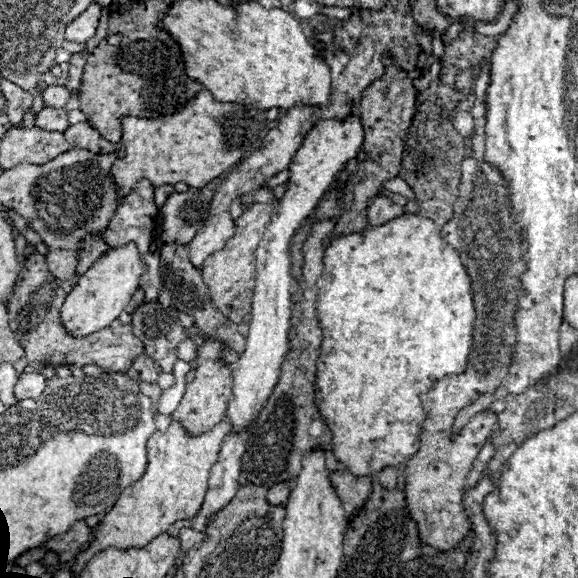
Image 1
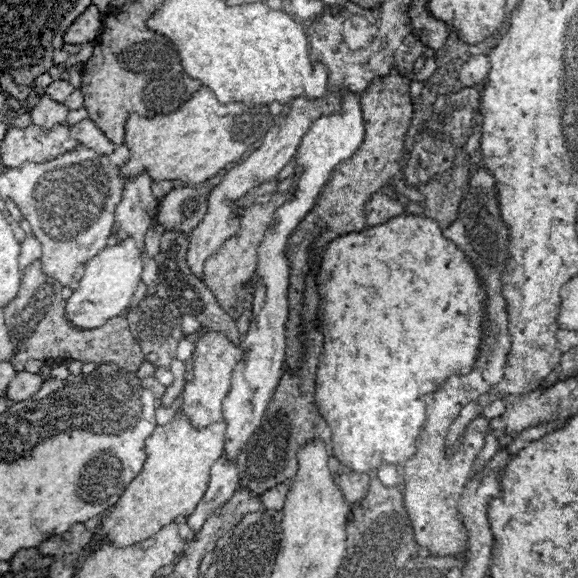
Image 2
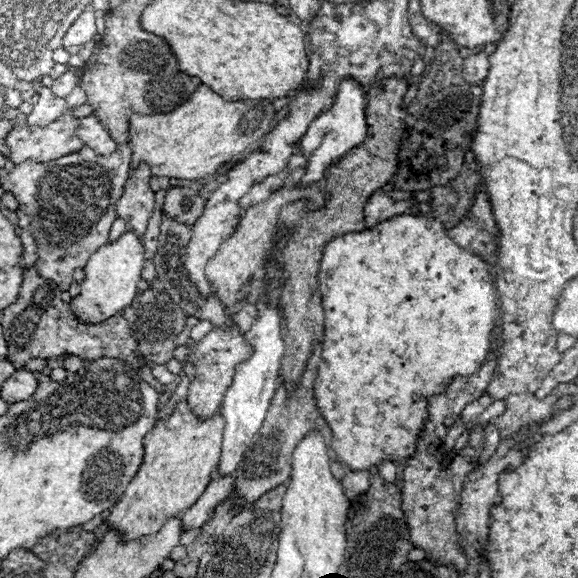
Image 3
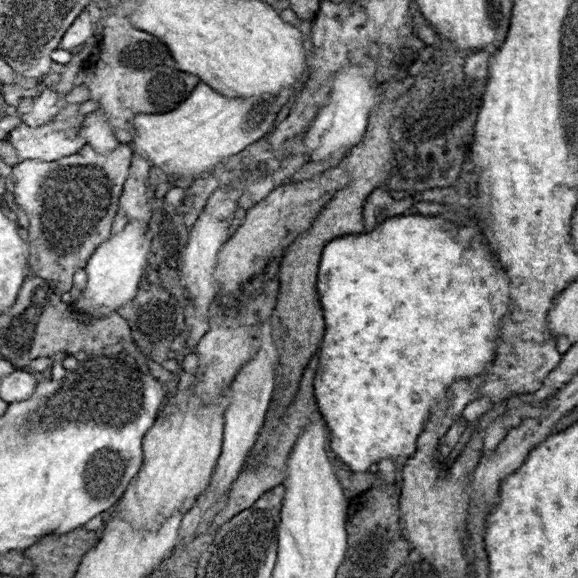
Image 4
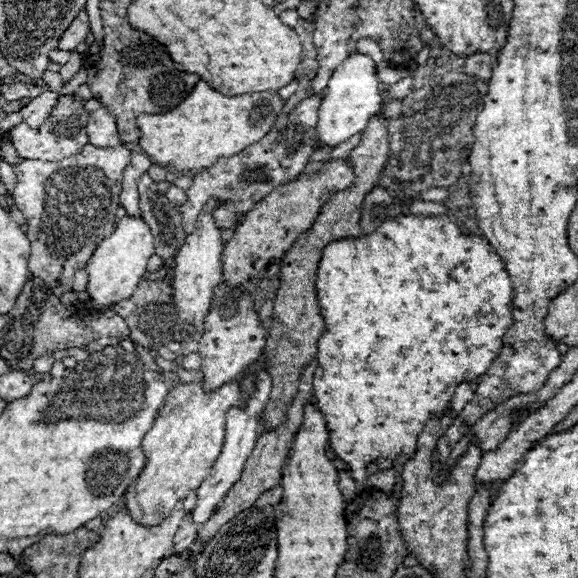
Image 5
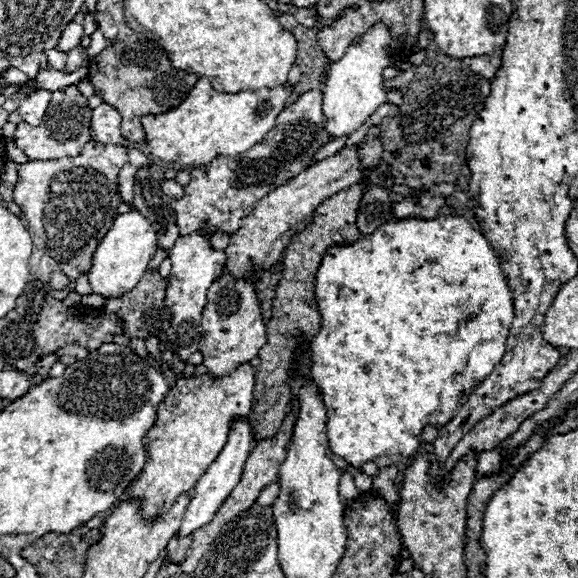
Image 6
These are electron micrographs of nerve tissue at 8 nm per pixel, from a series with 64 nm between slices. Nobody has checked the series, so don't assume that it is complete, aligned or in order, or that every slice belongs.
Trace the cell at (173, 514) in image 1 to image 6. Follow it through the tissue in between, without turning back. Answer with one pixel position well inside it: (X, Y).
(193, 426)

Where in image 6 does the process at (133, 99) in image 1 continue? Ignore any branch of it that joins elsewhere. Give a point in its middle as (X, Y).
(136, 77)

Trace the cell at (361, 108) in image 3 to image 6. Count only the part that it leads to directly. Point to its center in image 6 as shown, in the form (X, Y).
(354, 91)

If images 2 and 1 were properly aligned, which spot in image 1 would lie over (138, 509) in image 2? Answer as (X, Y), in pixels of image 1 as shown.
(138, 509)

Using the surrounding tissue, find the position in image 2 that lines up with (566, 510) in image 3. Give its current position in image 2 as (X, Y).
(566, 510)

